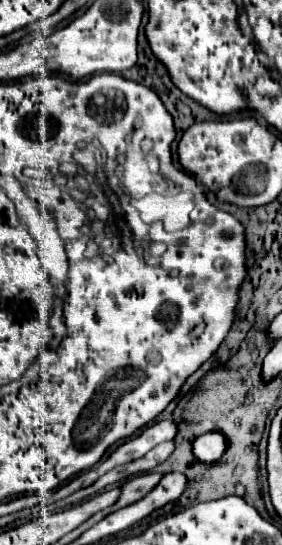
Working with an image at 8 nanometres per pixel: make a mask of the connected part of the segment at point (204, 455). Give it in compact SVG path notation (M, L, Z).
M206 432L194 440L194 456L200 462L214 464L216 460L222 458L224 450L226 450L226 440L220 432Z

